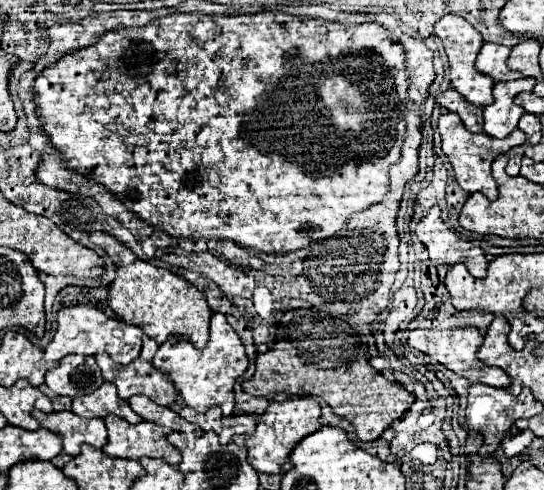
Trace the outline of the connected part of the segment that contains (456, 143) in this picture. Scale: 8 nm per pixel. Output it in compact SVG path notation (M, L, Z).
M448 112L448 114L440 116L440 120L438 120L438 132L442 136L442 152L448 156L450 164L452 164L452 168L456 172L456 180L462 186L462 190L466 190L470 194L482 192L488 200L496 200L498 198L498 188L496 188L496 182L492 178L490 166L492 166L492 162L500 154L506 154L512 148L522 146L526 142L526 134L522 134L520 128L516 128L512 134L508 134L502 140L490 138L488 134L474 134L474 132L468 132L464 128L460 116L454 114L454 112Z

